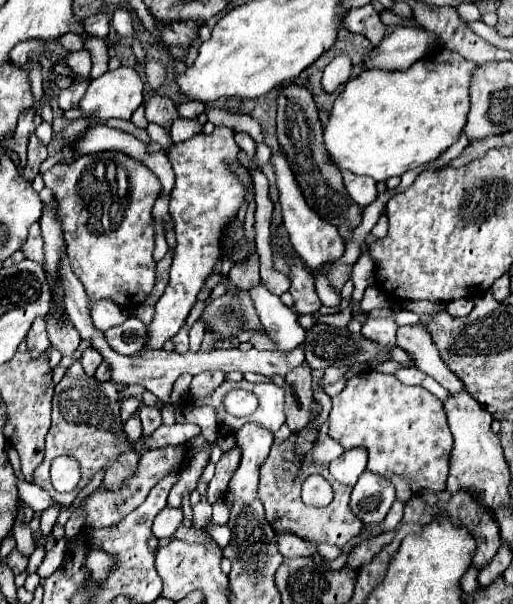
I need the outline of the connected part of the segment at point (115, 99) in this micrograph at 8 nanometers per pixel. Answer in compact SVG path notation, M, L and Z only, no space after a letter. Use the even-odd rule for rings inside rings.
M119 67L91 79L79 109L93 119L131 119L133 111L143 103L143 81L133 67Z

